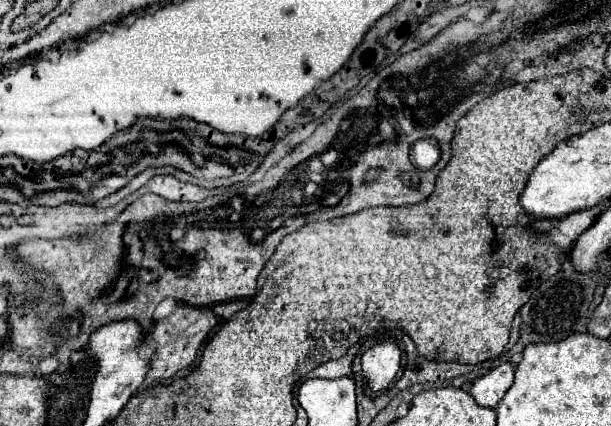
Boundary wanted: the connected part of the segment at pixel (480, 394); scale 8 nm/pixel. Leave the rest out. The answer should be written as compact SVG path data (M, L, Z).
M502 363L490 373L478 377L470 389L470 395L476 399L480 407L496 407L512 383L514 367L510 363Z

